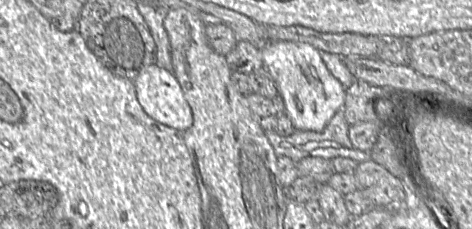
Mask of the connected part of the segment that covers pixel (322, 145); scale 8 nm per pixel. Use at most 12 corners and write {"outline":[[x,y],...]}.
{"outline":[[340,109],[321,132],[265,131],[277,155],[370,161]]}

